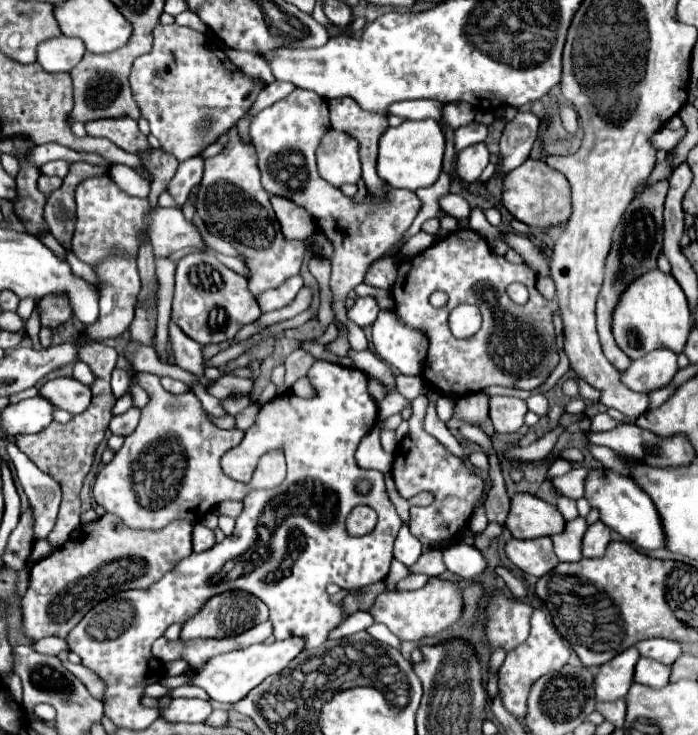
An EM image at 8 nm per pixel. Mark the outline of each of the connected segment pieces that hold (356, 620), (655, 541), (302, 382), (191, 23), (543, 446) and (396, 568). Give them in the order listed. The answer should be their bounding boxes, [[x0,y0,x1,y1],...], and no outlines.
[[330,611,374,637],[586,469,666,549],[292,377,316,399],[176,11,208,33],[506,427,564,461],[387,559,411,591]]

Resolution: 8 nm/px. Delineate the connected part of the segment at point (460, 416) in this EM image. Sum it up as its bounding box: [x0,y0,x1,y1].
[446,393,494,437]

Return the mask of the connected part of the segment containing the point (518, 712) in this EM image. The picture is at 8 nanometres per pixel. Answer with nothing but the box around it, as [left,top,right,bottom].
[498,609,572,719]

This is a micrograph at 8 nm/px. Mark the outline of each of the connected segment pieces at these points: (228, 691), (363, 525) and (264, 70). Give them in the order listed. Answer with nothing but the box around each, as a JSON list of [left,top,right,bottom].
[[160,639,304,701],[346,505,376,535],[226,49,274,83]]

